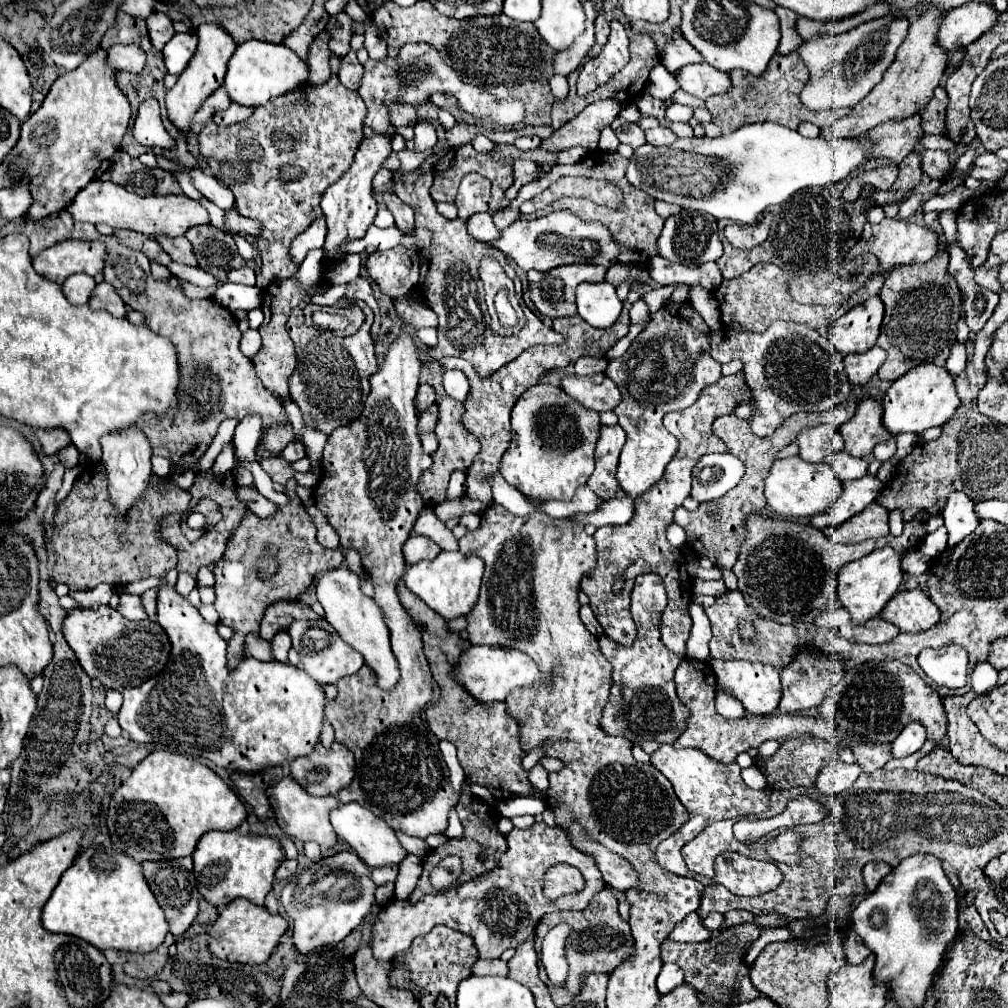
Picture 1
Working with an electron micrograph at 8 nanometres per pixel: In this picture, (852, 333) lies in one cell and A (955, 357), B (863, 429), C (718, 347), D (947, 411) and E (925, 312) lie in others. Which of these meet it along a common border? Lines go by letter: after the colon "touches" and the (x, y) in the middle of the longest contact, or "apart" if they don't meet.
A: apart
B: apart
C: touches (834, 346)
D: apart
E: touches (882, 319)

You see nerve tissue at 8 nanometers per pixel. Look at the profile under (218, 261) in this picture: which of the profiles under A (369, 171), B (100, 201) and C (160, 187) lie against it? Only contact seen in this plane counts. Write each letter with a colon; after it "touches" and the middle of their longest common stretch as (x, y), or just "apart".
A: apart
B: touches (195, 226)
C: apart

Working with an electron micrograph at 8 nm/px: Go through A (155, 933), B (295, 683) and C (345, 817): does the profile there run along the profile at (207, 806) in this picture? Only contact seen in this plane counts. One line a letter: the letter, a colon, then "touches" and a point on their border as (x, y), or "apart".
A: touches (124, 853)
B: touches (181, 753)
C: apart

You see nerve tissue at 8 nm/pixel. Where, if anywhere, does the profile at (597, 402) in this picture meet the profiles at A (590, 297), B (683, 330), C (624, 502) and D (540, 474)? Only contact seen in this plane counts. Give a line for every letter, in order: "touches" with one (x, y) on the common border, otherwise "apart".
A: apart
B: touches (617, 388)
C: apart
D: touches (577, 401)

